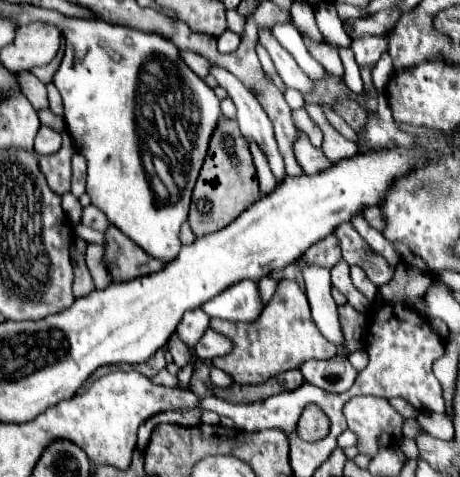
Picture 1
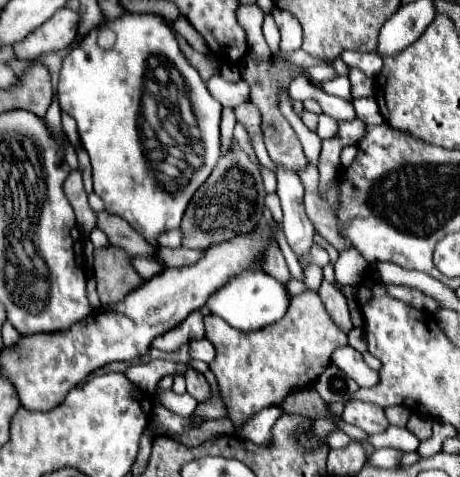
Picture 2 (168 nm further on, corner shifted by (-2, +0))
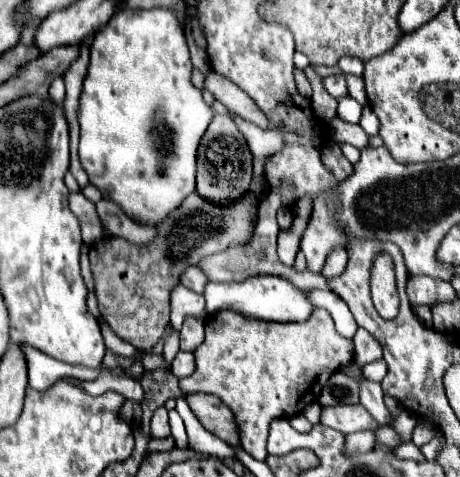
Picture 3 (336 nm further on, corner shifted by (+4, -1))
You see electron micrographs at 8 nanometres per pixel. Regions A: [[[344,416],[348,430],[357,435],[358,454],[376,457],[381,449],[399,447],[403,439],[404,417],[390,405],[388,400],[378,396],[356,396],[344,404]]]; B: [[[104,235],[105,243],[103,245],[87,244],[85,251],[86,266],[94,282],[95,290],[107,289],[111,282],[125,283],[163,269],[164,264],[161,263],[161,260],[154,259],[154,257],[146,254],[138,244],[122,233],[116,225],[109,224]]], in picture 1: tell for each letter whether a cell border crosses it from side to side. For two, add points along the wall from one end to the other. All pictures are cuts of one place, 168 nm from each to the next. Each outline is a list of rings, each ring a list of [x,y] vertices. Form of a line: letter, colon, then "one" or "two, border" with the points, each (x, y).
A: one
B: two, border (103, 245), (102, 262), (111, 281)

